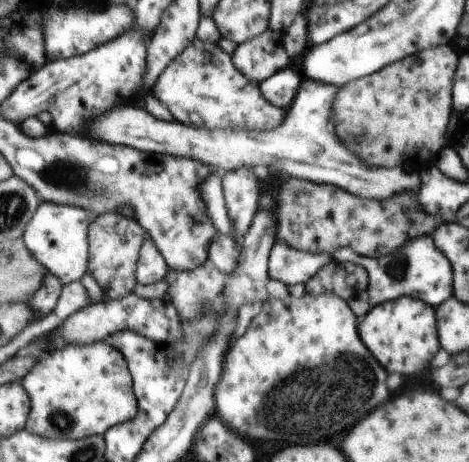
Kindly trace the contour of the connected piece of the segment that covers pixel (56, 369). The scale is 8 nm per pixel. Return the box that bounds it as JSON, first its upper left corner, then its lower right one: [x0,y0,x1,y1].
[19,341,138,440]

